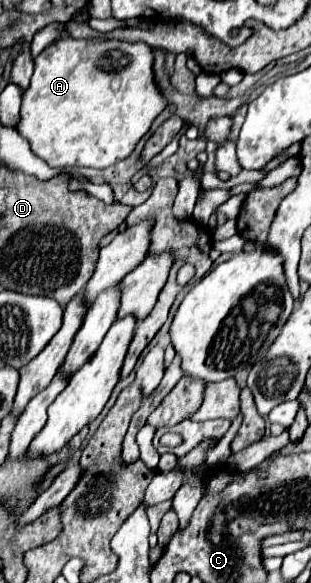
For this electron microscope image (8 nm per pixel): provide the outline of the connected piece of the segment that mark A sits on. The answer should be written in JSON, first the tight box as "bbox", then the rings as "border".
{"bbox":[19,39,167,167],"border":[[[57,39],[51,45],[47,45],[37,57],[35,57],[35,73],[31,77],[31,85],[23,95],[23,103],[21,103],[21,123],[19,123],[19,133],[31,143],[31,151],[41,157],[49,167],[109,167],[115,165],[123,159],[127,159],[135,145],[141,141],[141,137],[151,129],[151,123],[155,121],[155,117],[167,107],[167,99],[163,95],[163,91],[157,87],[155,83],[155,75],[153,75],[153,49],[141,41],[137,43],[129,43],[129,41],[121,41],[121,39]]]}

